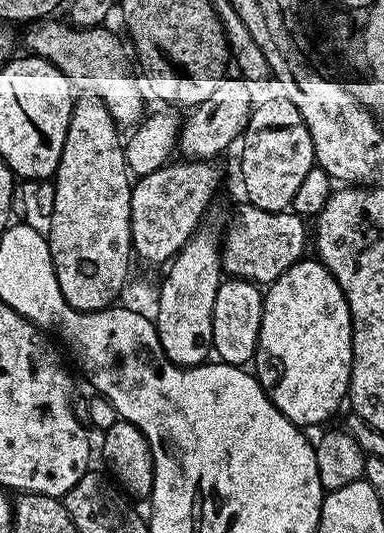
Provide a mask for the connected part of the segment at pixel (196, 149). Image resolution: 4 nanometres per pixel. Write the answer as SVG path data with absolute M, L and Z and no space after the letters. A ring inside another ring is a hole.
M225 77L213 89L209 101L201 101L201 105L190 108L188 119L184 118L177 140L177 151L187 161L211 161L219 155L231 142L238 140L253 110L251 99L252 84L242 77Z

